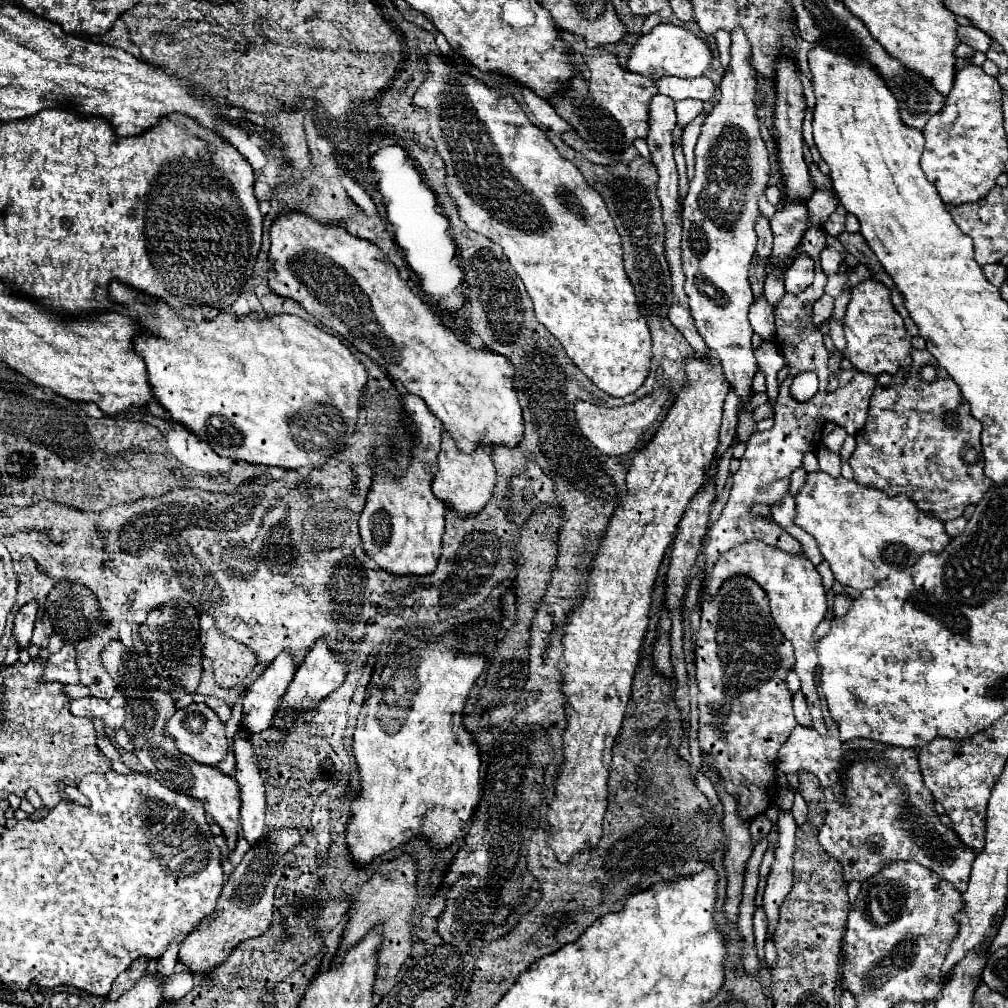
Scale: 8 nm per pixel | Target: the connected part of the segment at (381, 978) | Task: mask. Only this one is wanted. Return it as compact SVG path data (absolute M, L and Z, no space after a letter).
M401 856L393 862L385 862L381 864L381 868L373 874L373 878L363 884L359 896L355 896L351 900L349 906L349 920L347 926L343 930L341 936L341 944L337 948L337 954L333 958L333 962L341 962L345 952L349 948L353 948L369 930L373 928L381 928L383 930L383 944L377 950L377 976L375 976L375 984L373 984L373 994L377 996L385 996L389 994L389 990L395 984L395 976L403 964L403 960L409 956L413 940L411 940L411 912L417 900L417 892L415 892L415 882L417 882L417 868L415 868L415 860L409 856Z

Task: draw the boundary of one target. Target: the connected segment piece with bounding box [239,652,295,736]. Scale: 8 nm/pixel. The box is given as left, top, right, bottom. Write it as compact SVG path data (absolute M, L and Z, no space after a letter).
M281 652L249 686L243 698L243 716L239 722L247 734L253 736L271 726L273 712L277 710L279 698L285 694L285 688L291 684L293 674L293 656L289 656L289 652Z

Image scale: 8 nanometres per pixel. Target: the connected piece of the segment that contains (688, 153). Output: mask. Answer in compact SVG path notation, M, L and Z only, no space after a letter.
M703 114L697 116L691 124L685 126L683 136L681 136L683 138L683 154L685 154L685 160L687 160L687 176L689 176L689 180L693 178L693 164L695 164L693 150L695 150L695 144L697 144L697 138L699 138L703 122L705 122L705 116Z

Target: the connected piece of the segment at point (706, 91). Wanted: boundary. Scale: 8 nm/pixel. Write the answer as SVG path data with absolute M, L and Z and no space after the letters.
M697 76L697 78L661 78L655 82L659 92L673 98L673 100L687 100L687 98L697 98L697 100L711 100L715 86L709 78Z

